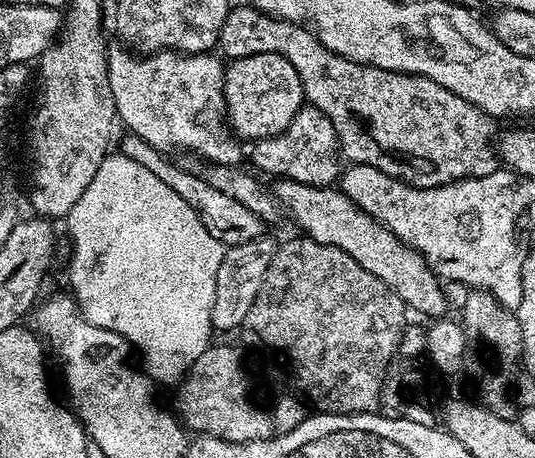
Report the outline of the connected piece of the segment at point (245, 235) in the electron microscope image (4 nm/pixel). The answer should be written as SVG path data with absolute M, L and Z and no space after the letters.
M131 132L125 133L125 135L120 144L121 148L119 148L121 155L131 158L134 162L139 162L140 166L147 167L152 174L155 174L160 182L167 183L176 194L179 194L180 198L184 199L188 206L196 210L198 216L204 220L209 232L225 247L257 240L259 236L263 235L266 226L259 216L254 214L252 210L248 210L243 203L237 202L228 194L221 193L220 190L216 189L216 186L204 182L197 173L189 172L181 165L172 164L169 157L159 152L150 143L144 142L138 135Z

